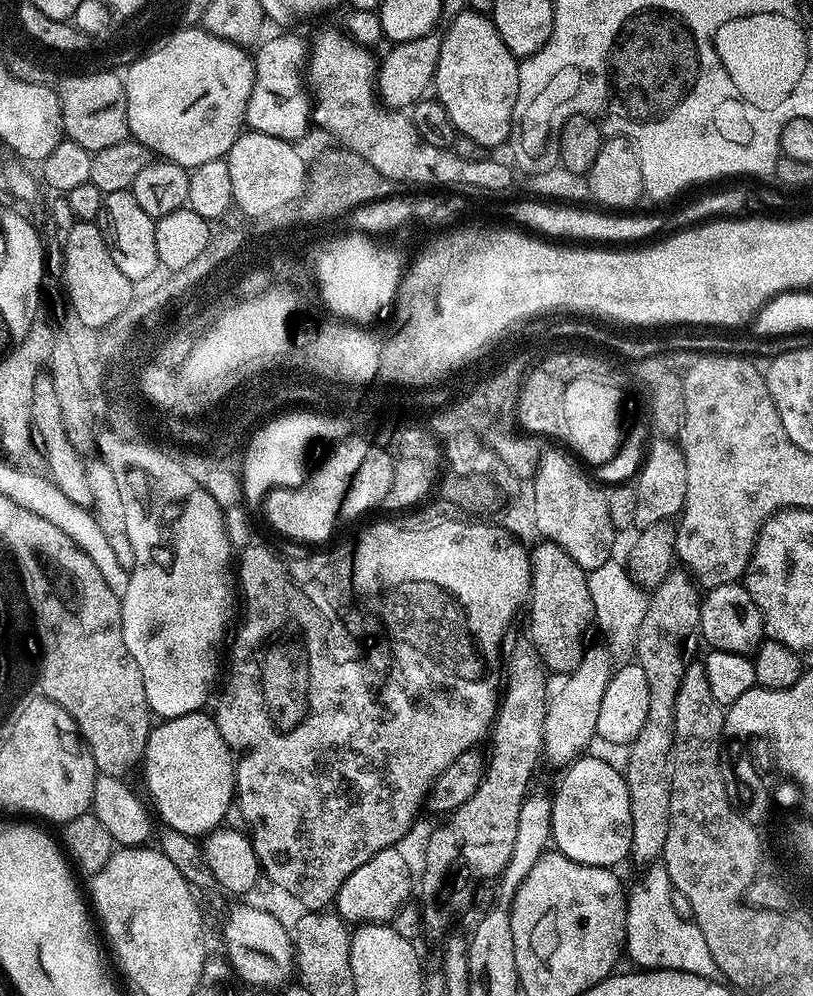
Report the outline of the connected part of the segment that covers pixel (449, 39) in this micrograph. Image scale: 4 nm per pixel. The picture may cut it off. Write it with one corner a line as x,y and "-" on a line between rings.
465,10
446,24
441,38
441,53
434,81
434,96
446,110
457,132
474,138
478,146
492,150
499,144
507,145
512,134
514,102
518,102
518,57
506,46
502,34
498,34
495,19
485,13

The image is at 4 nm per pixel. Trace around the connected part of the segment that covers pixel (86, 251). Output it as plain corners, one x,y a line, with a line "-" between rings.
82,220
71,225
68,233
63,233
64,274
62,285
68,291
68,300
72,303
70,312
90,327
106,326
118,318
125,305
133,298
134,281
126,278
122,270
118,270
114,258
110,258
110,250
106,246
106,238
102,238
99,223

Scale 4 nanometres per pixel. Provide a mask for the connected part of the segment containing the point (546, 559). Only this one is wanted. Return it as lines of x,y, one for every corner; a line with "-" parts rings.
545,538
539,542
541,544
530,548
532,622
528,632
532,635
531,647
540,655
549,673
567,674
575,670
584,657
584,635
594,624
596,607
592,601
592,585
589,573
562,546

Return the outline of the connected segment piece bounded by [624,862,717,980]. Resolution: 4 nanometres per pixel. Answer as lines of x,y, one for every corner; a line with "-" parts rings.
654,862
645,869
645,876
627,897
626,930
624,931
624,952
640,970
661,968
682,970
686,974
698,974
707,980
717,975
714,954
706,946
702,930
683,911
676,909
672,901
674,889
670,874
663,862

